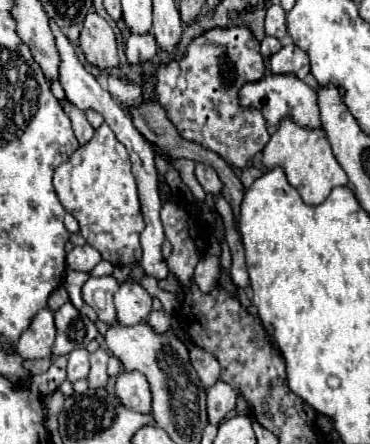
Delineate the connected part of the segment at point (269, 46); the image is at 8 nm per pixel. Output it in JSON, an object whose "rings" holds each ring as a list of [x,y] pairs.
{"rings":[[[266,36],[262,42],[260,42],[260,54],[264,56],[264,58],[270,58],[274,52],[278,52],[280,48],[282,48],[282,42],[280,40],[276,40],[276,38],[272,38],[272,36]]]}

